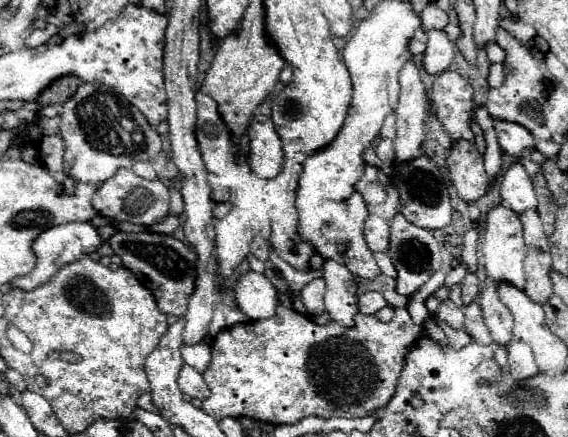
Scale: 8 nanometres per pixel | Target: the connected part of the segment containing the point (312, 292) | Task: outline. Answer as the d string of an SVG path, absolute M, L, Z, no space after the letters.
M315 278L315 280L311 280L311 282L301 290L303 304L305 304L305 308L307 308L307 312L309 312L311 316L317 316L317 314L323 314L323 312L325 312L325 306L323 306L323 294L325 294L323 278Z

